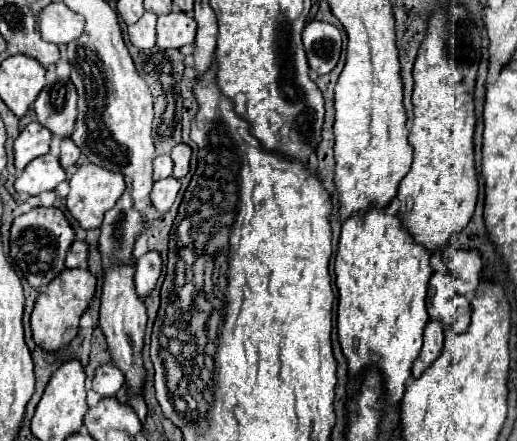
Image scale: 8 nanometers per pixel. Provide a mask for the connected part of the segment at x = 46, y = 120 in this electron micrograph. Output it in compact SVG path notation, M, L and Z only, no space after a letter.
M56 78L42 88L34 102L36 118L42 126L52 130L54 138L70 136L76 122L76 102L78 96L70 78Z

